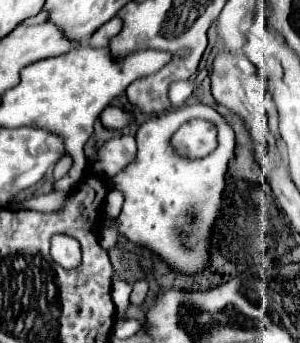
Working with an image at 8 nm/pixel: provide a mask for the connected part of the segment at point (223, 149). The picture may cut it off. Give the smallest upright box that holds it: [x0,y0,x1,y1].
[107,104,235,275]

